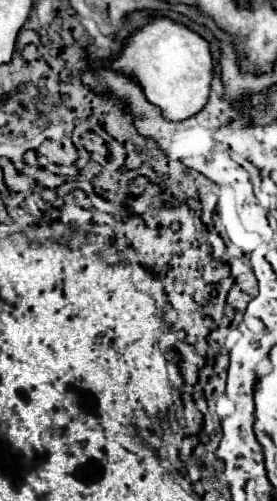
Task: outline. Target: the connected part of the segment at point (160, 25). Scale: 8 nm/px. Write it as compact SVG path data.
M149 17L149 21L135 29L125 41L121 51L103 61L105 69L133 77L143 89L145 99L161 109L161 115L169 121L185 121L199 113L207 99L213 79L213 57L209 41L183 23L169 17Z

